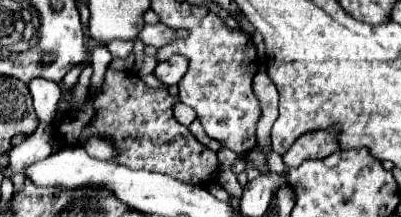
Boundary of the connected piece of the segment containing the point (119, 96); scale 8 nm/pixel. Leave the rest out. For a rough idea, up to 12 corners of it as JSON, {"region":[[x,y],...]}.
{"region":[[108,69],[56,125],[56,151],[108,133],[114,161],[208,185],[218,171],[174,119],[180,99]]}

